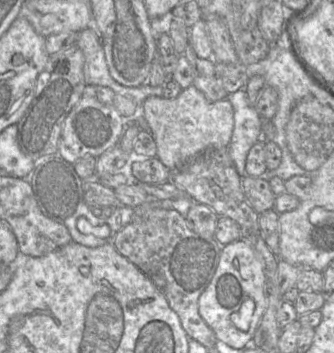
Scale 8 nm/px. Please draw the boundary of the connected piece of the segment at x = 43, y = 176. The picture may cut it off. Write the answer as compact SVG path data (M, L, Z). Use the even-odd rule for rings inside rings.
M59 153L43 156L34 162L34 169L28 177L23 177L26 179L34 192L35 199L41 210L41 212L48 218L63 224L69 231L72 241L79 243L87 247L98 247L104 244L112 244L114 242L114 237L110 235L110 227L100 217L96 217L92 211L91 207L88 206L84 200L82 183L83 180L76 173L73 164L66 161Z

